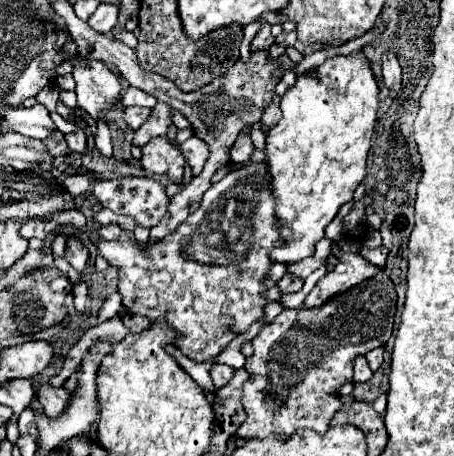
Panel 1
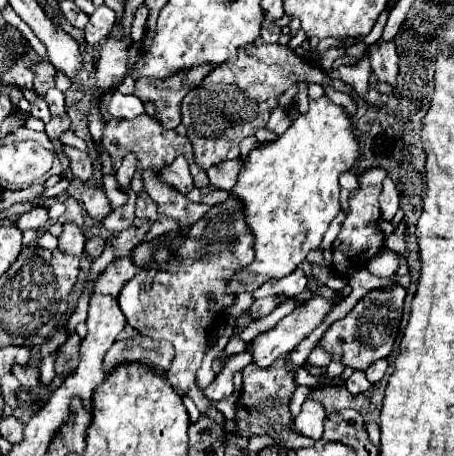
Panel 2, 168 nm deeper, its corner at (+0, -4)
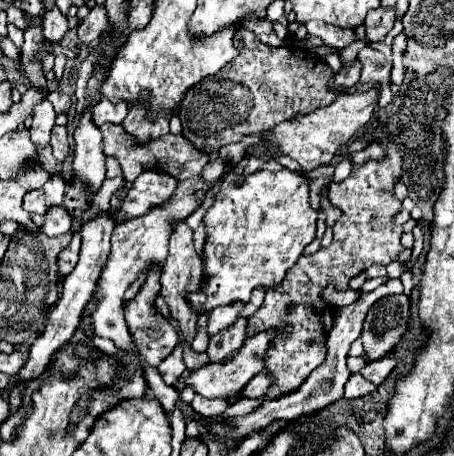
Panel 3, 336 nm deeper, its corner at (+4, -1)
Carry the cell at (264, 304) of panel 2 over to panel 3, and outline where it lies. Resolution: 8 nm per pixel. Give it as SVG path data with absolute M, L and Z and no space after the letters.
M237 319L229 329L221 331L209 339L207 355L209 355L211 363L225 363L233 355L237 355L237 351L243 345L243 339L245 339L245 325L247 325L247 319Z

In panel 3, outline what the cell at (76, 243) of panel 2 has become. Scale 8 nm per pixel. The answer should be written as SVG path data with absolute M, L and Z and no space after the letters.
M51 205L45 213L45 221L41 229L47 235L61 235L61 233L71 233L71 215L63 205Z

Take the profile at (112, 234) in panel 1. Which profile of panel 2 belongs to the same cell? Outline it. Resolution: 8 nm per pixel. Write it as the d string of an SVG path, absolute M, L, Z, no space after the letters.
M101 236L89 238L89 240L87 240L87 246L85 246L85 250L89 252L91 258L97 258L97 256L103 252L103 248L105 248L105 240L103 240Z

